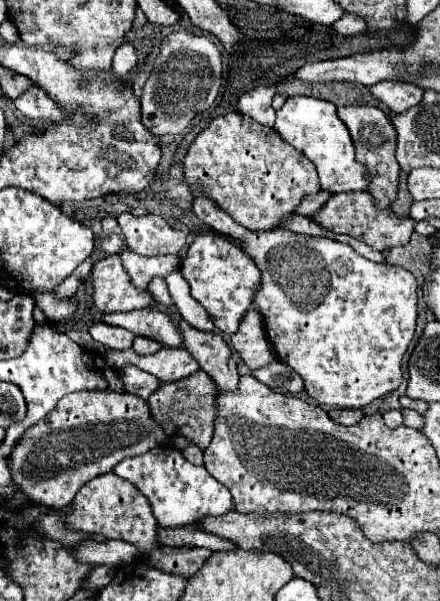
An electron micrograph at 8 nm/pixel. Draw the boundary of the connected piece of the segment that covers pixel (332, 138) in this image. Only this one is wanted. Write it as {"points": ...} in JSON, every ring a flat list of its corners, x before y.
{"points":[[290,96,276,112,274,128,278,130,282,140,300,150,304,156,312,158,314,166,318,166,318,180,322,190,336,194,368,188,370,170,356,160,350,132,346,124,338,118,334,104,308,96]]}

